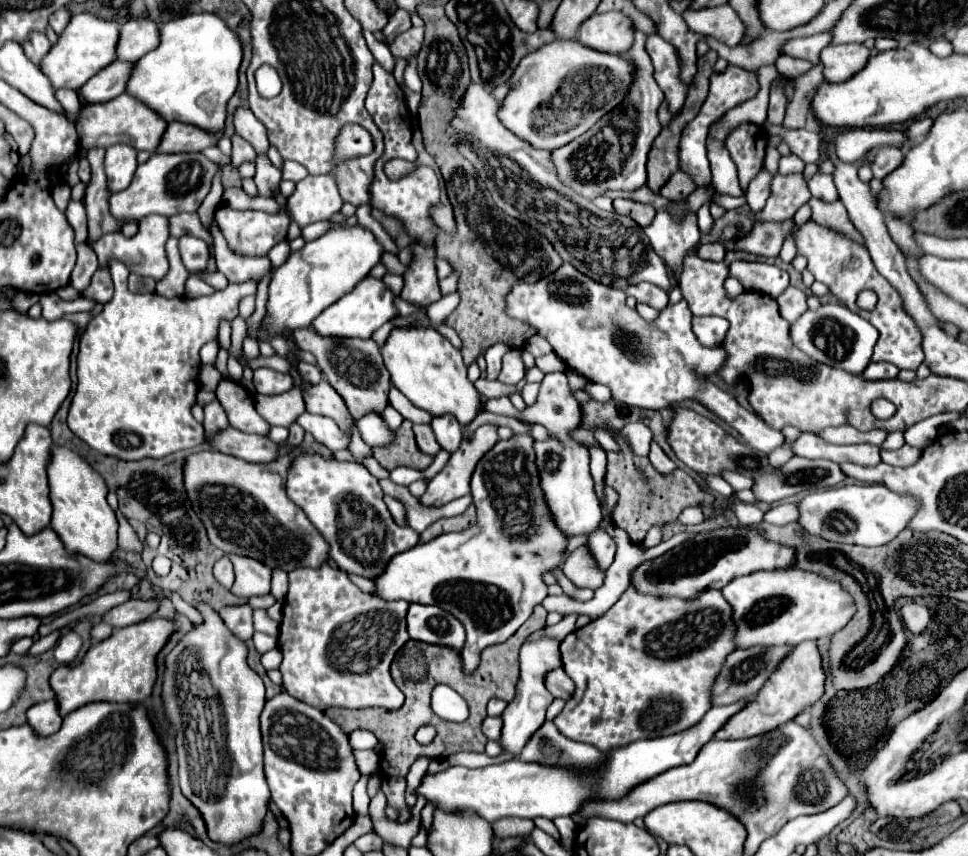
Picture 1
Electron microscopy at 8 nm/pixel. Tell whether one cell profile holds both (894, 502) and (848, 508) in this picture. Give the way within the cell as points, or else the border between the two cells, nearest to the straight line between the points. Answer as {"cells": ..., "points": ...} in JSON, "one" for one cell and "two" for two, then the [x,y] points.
{"cells":"one","points":[[855,510]]}

